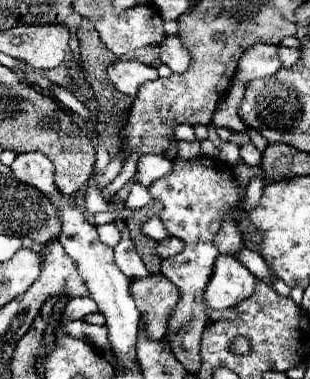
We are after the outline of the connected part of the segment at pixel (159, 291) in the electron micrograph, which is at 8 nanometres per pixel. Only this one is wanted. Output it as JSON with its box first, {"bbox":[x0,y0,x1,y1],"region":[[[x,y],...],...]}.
{"bbox":[133,274,179,340],"region":[[[161,274],[133,280],[133,298],[141,316],[145,318],[147,336],[161,340],[167,330],[167,314],[179,302],[179,290]]]}

